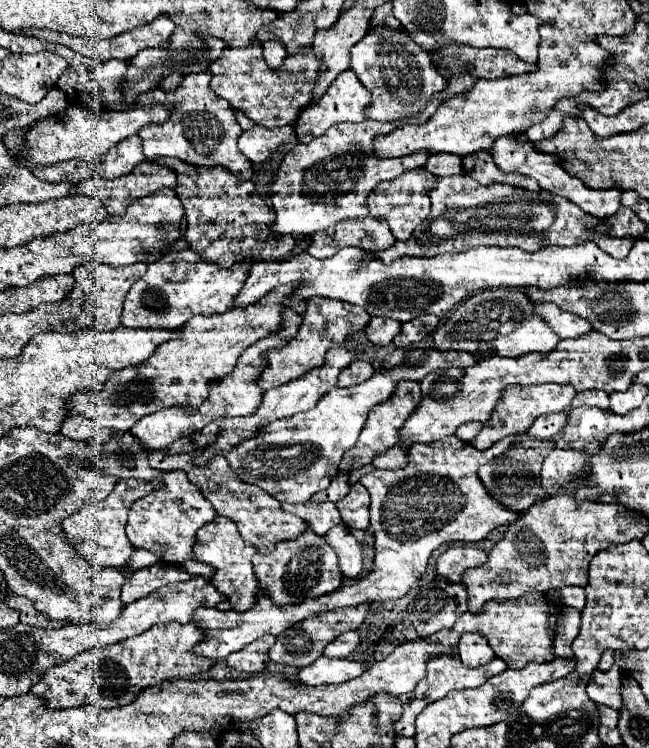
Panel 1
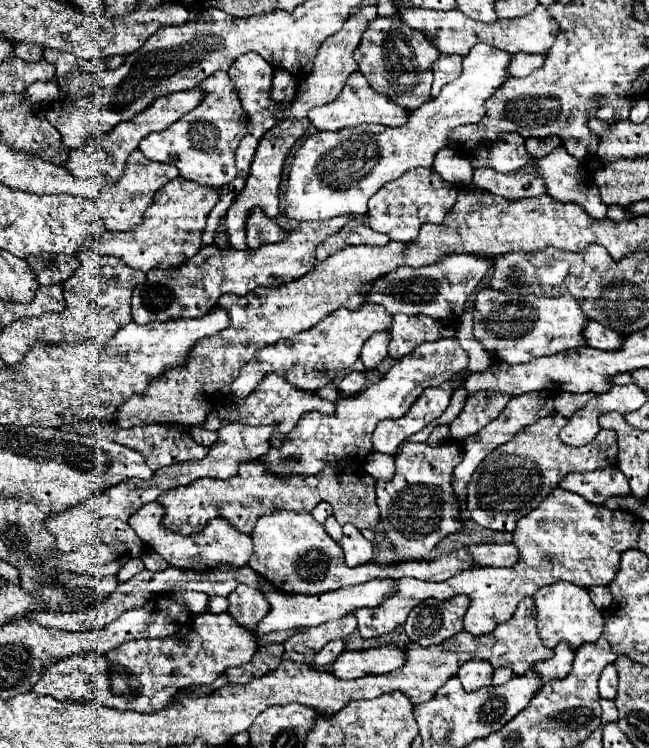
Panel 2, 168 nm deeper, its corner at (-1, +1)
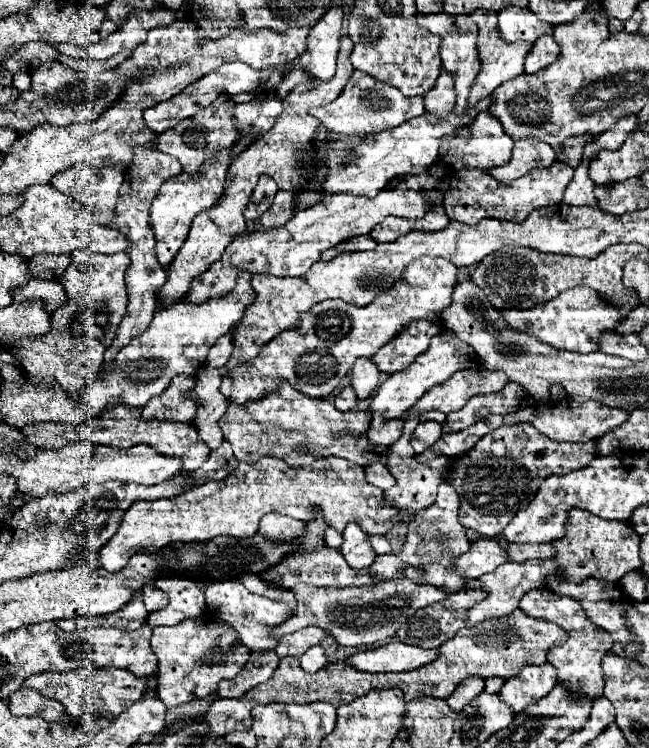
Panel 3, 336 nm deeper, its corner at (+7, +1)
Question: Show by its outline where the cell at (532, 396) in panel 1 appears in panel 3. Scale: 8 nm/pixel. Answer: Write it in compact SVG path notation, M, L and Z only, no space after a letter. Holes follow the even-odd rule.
M441 483L439 487L439 495L437 495L437 501L427 507L425 511L421 511L415 521L409 525L409 531L407 531L407 541L401 549L401 553L397 557L389 557L389 555L379 555L375 559L375 563L371 565L371 571L375 571L373 575L379 575L381 579L389 581L389 579L395 579L399 577L399 569L405 567L405 565L413 565L413 567L419 567L423 569L427 575L425 575L425 581L423 583L429 583L429 585L437 585L449 593L455 593L455 591L461 591L463 589L463 583L467 579L459 577L455 571L453 571L453 561L457 555L465 553L469 549L469 539L467 539L467 533L465 533L465 527L461 525L459 521L459 495L453 487L453 483Z

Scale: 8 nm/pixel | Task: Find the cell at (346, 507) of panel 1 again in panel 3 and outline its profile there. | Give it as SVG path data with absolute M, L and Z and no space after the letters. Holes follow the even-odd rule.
M261 457L257 463L241 463L231 475L227 475L221 481L209 481L197 489L189 489L183 495L171 497L171 499L157 499L157 501L139 501L133 503L133 507L129 507L123 515L123 521L119 525L119 531L101 547L99 551L99 561L101 565L111 571L117 573L121 571L129 557L139 553L147 553L153 549L161 549L163 545L167 545L169 541L209 541L217 535L229 535L235 539L245 539L245 537L253 537L257 533L259 521L265 513L281 513L293 519L301 519L307 521L307 509L313 505L319 505L323 509L323 517L325 523L331 525L335 531L343 533L347 523L357 523L365 533L369 535L385 535L393 523L399 521L397 511L385 503L381 499L381 489L373 487L371 483L365 481L363 475L363 467L355 465L347 459L341 457L322 457L317 459L307 467L290 467L285 462L274 457Z

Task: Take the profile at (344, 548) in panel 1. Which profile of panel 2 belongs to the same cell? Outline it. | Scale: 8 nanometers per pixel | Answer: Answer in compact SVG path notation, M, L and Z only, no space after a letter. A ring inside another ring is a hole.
M343 525L343 539L339 541L339 545L345 551L345 563L349 567L373 561L373 543L367 541L353 525Z

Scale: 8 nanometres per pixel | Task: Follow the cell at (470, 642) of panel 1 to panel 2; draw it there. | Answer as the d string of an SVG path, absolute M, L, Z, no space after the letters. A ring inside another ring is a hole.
M473 659L465 665L461 665L459 673L457 673L463 689L467 693L477 691L481 687L489 687L491 679L493 679L493 667L489 667L489 663L481 663L479 659Z

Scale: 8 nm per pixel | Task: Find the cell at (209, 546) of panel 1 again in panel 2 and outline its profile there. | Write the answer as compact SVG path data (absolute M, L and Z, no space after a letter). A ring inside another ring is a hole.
M237 585L227 599L229 613L237 619L239 625L243 625L249 631L253 631L259 625L259 621L271 611L265 595L249 585Z

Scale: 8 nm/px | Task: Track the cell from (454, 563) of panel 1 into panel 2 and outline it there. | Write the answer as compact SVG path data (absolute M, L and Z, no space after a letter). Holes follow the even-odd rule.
M515 543L507 545L469 545L467 547L475 561L485 567L511 567L519 561L519 551Z

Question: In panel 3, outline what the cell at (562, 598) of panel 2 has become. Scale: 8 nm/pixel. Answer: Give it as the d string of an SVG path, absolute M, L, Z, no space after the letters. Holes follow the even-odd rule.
M541 587L541 589L527 591L519 603L519 609L525 611L525 615L529 615L533 619L557 623L559 627L565 629L565 633L567 633L565 643L557 643L547 651L547 661L555 665L559 681L563 685L567 685L567 689L581 691L583 695L587 695L591 699L601 695L603 693L601 659L613 645L613 639L605 629L593 627L593 621L585 619L585 609L581 607L581 603L577 603L577 599L569 599L563 595L553 595L553 591L549 591L547 587Z

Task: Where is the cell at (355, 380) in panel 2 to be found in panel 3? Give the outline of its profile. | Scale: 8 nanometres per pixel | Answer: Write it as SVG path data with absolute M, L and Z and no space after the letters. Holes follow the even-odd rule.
M347 385L347 387L335 397L335 407L337 407L339 411L349 411L349 409L353 409L355 405L357 405L357 395L353 395L353 387Z

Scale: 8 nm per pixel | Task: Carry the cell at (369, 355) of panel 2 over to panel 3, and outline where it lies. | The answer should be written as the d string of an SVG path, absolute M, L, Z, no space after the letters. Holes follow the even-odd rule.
M357 359L357 363L351 369L351 385L357 393L359 399L365 399L369 395L373 395L373 391L379 385L381 373L377 371L377 365L373 363L373 359Z

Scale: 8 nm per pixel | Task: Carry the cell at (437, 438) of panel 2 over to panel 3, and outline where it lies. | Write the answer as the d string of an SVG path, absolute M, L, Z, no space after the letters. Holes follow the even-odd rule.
M425 421L419 423L415 433L411 435L411 447L415 449L415 453L423 453L425 449L429 449L439 437L443 435L441 425L437 421Z

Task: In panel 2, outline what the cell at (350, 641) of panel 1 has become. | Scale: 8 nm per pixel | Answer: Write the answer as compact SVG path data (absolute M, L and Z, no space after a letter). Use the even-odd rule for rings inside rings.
M333 641L333 643L327 643L315 657L313 657L313 665L315 667L325 667L325 665L331 665L339 653L343 651L343 641Z

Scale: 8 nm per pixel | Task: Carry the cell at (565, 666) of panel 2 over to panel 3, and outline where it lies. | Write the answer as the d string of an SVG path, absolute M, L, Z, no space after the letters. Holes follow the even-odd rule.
M551 663L527 665L519 671L519 675L505 681L503 689L499 691L499 697L505 703L509 703L509 707L513 707L515 713L521 713L533 701L545 697L555 685L557 671L553 671Z

